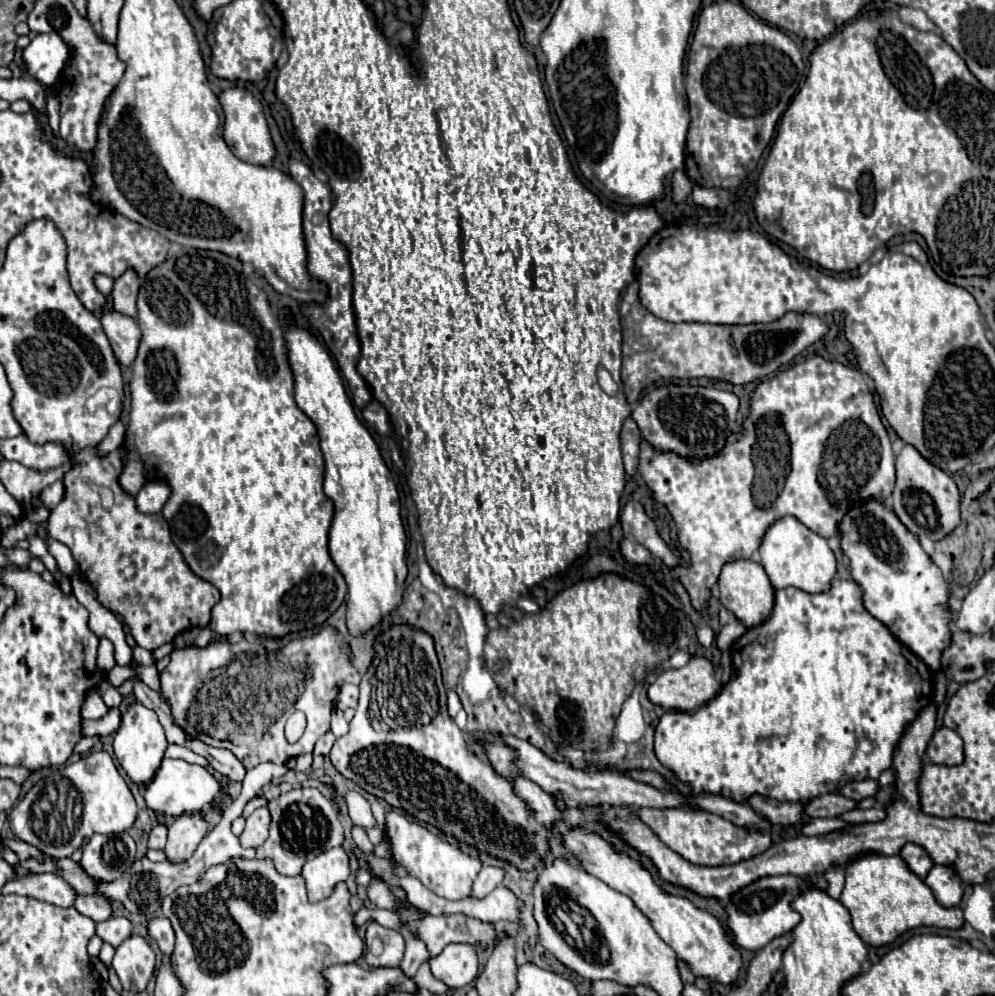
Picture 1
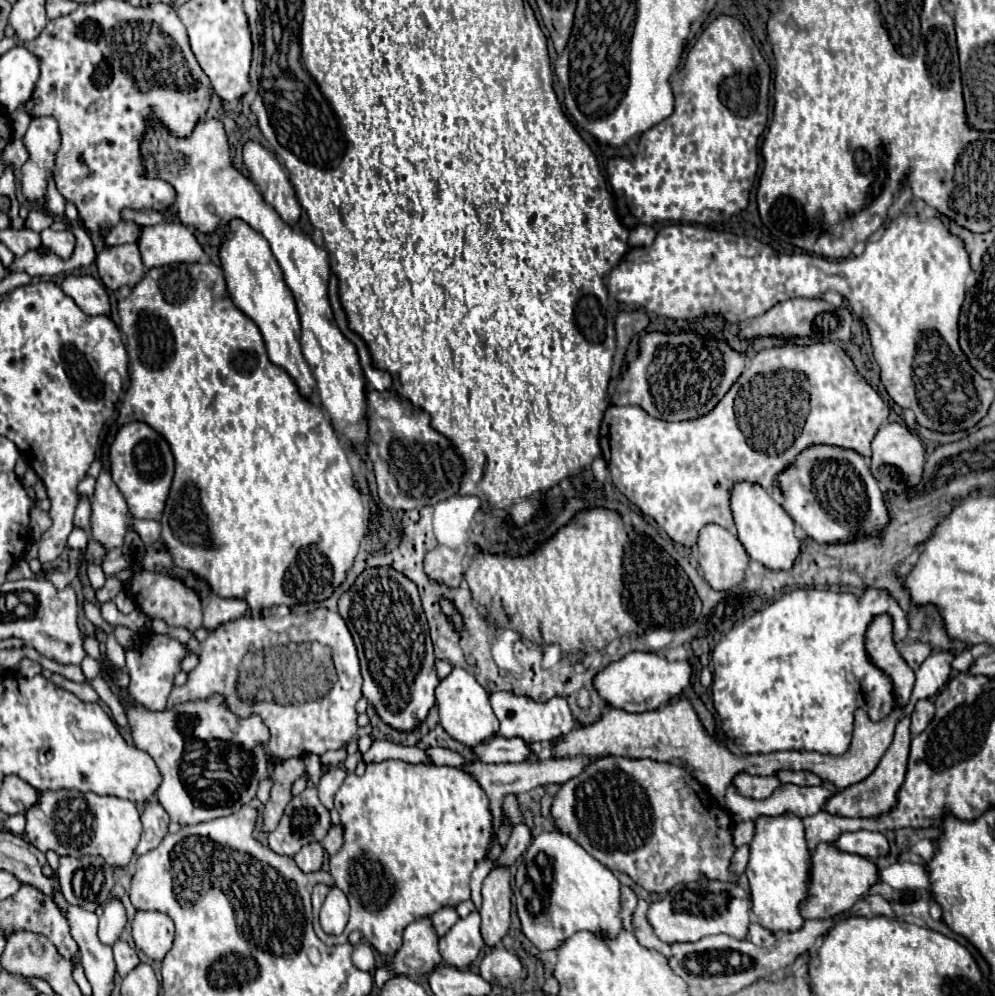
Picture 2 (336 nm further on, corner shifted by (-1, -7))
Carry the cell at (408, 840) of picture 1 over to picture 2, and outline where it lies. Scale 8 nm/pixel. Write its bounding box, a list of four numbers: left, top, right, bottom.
[312,761,526,955]

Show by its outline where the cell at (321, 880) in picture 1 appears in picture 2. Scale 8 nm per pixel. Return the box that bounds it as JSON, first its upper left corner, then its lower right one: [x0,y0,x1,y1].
[294,843,324,873]

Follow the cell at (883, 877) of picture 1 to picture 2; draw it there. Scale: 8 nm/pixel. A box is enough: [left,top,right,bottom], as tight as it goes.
[800,843,878,919]

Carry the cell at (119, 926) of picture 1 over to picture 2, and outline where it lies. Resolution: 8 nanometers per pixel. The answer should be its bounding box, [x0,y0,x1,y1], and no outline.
[112,939,140,977]

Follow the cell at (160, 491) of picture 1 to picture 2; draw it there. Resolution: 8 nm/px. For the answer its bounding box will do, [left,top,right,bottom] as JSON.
[110,421,174,521]

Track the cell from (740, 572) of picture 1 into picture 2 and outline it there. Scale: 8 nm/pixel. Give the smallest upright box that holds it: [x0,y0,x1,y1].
[698,525,750,591]

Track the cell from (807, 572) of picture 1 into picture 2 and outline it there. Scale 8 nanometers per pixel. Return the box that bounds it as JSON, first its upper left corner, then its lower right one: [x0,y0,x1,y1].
[732,483,800,571]

